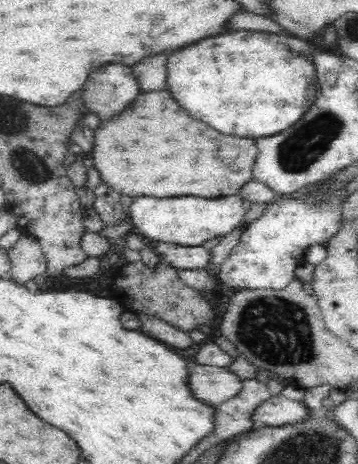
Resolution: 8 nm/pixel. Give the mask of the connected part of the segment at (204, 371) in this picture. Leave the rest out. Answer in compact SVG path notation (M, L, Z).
M192 365L187 375L189 392L201 403L217 409L220 403L235 397L241 391L241 378L224 367L213 367L211 365Z

